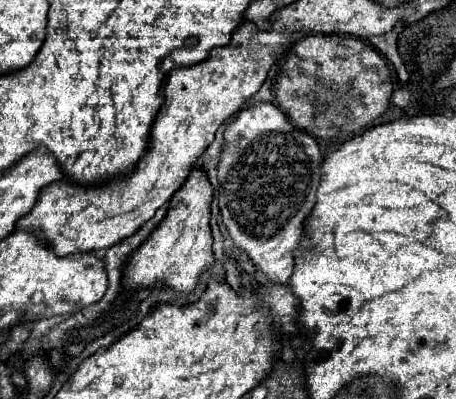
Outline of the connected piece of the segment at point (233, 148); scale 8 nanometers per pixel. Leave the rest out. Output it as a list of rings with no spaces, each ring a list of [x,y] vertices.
[[[257,103],[237,113],[235,121],[225,129],[225,143],[219,161],[219,183],[225,189],[225,199],[219,199],[223,225],[233,243],[243,249],[253,265],[273,283],[287,283],[293,271],[293,249],[301,241],[303,219],[315,203],[315,191],[321,181],[321,151],[319,143],[291,125],[285,113],[273,103]]]

